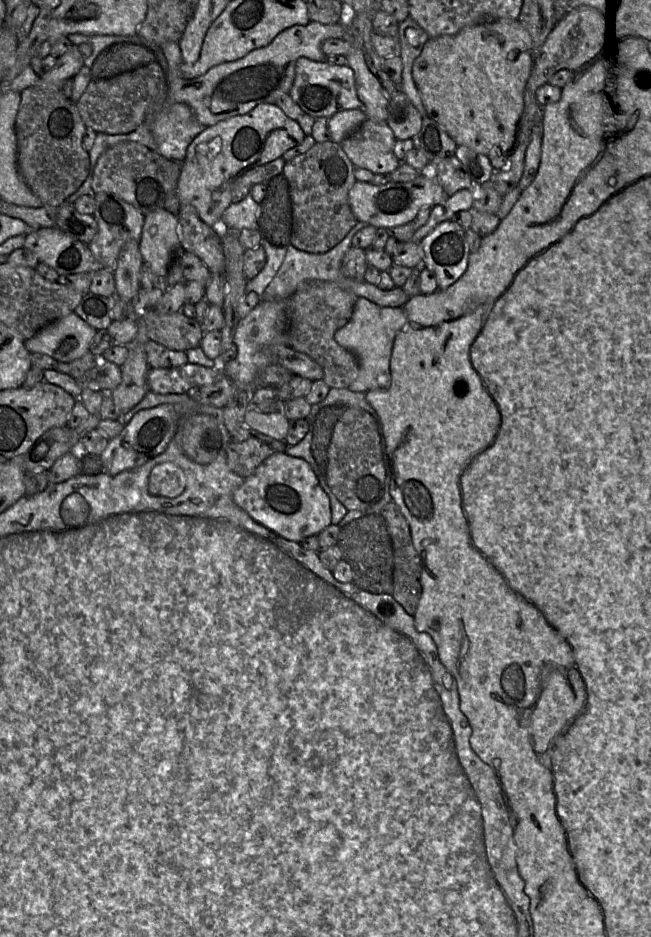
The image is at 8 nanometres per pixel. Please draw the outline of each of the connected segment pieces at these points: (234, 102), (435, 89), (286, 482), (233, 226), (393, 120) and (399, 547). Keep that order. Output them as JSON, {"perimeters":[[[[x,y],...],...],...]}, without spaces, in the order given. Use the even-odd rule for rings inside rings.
{"perimeters":[[[[310,21],[307,25],[295,25],[282,31],[268,46],[255,49],[236,61],[216,65],[192,79],[181,74],[183,59],[179,42],[166,42],[161,49],[168,63],[167,101],[187,104],[201,124],[213,126],[233,116],[246,114],[261,103],[273,104],[283,94],[289,94],[297,60],[304,57],[325,62],[327,57],[321,49],[322,43],[327,39],[342,38],[345,38],[342,23],[325,25]]],[[[499,19],[491,22],[467,26],[454,35],[429,38],[421,54],[413,63],[412,76],[420,93],[427,115],[438,123],[457,146],[466,146],[471,150],[484,154],[508,154],[515,148],[521,115],[524,109],[524,90],[532,68],[532,44],[528,32],[516,19]]],[[[275,452],[233,493],[233,500],[256,522],[296,542],[318,535],[331,523],[331,505],[311,465],[300,457]]],[[[251,189],[247,196],[238,203],[231,203],[224,211],[218,228],[227,227],[231,231],[242,229],[258,230],[262,205],[253,199]]],[[[401,91],[389,100],[388,117],[385,122],[392,130],[396,140],[412,139],[421,131],[422,117]]],[[[391,501],[380,511],[390,530],[393,551],[392,596],[414,616],[422,595],[422,563],[414,547],[408,521]]]]}

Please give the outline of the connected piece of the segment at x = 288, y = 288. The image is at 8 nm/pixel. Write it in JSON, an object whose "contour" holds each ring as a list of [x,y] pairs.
{"contour":[[[357,222],[357,224],[349,231],[346,237],[337,244],[333,249],[322,254],[313,254],[298,250],[292,244],[288,246],[284,261],[276,273],[271,283],[265,289],[261,300],[277,301],[289,298],[297,289],[306,282],[310,281],[333,281],[337,282],[342,278],[341,264],[344,255],[352,246],[351,241],[355,234],[369,224],[365,222]]]}

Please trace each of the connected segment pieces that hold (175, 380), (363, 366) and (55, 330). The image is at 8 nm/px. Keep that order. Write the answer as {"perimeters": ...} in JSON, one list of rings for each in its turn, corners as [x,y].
{"perimeters":[[[[187,363],[175,368],[151,368],[148,373],[149,390],[159,394],[193,393],[210,385],[222,376],[219,369]]],[[[359,297],[357,299],[350,320],[335,333],[337,343],[352,352],[358,360],[359,372],[348,387],[350,391],[366,393],[390,386],[390,360],[394,340],[406,322],[407,317],[402,307],[382,307],[367,298]]],[[[72,312],[44,326],[25,341],[25,347],[31,354],[42,353],[70,363],[89,352],[96,333],[96,329]]]]}

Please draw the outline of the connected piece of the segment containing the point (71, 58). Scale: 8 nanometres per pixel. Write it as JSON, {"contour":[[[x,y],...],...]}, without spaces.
{"contour":[[[79,47],[71,48],[57,58],[54,67],[41,76],[40,82],[21,92],[21,102],[15,122],[17,135],[18,171],[49,209],[57,209],[73,195],[86,180],[90,171],[90,156],[83,145],[86,125],[76,103],[62,92],[67,79],[79,72],[84,56]]]}

